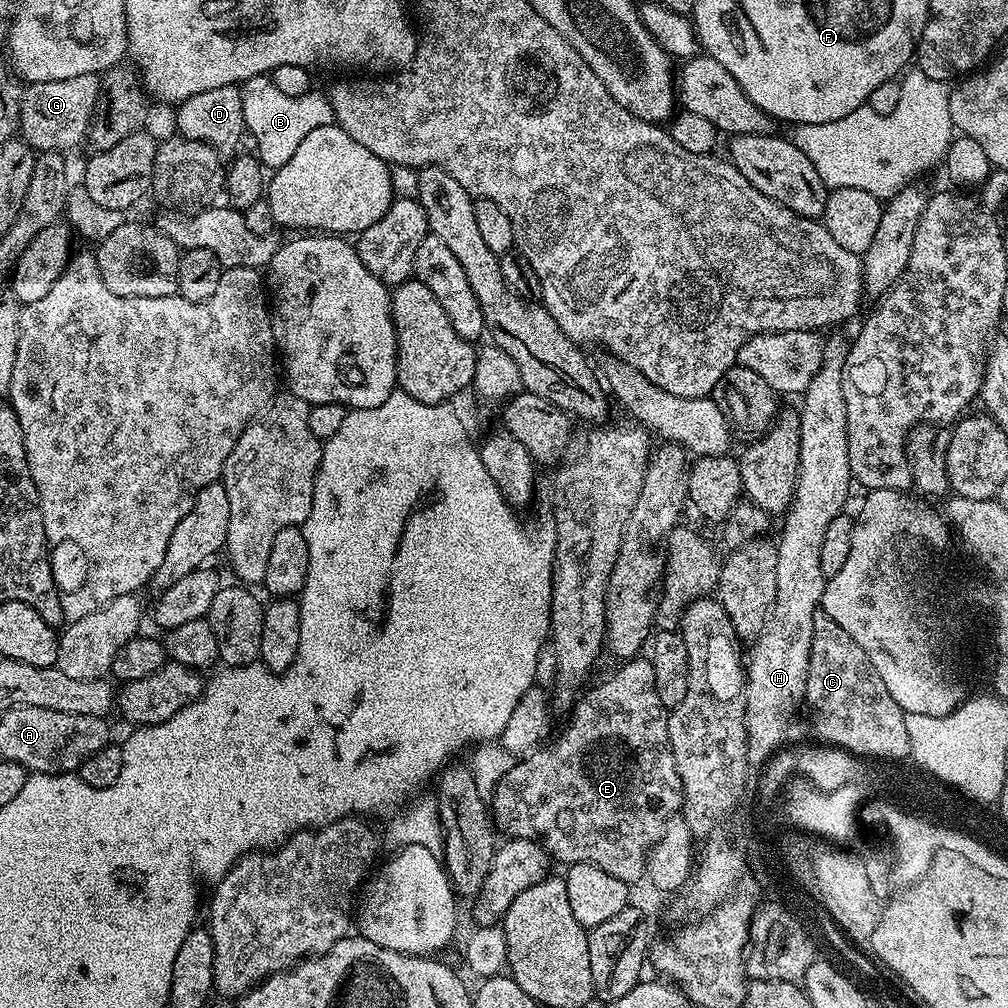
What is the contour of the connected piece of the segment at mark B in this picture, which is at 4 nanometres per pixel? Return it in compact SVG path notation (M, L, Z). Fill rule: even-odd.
M267 75L244 81L240 88L244 126L247 135L256 139L254 152L265 169L275 170L286 166L306 134L318 130L318 126L333 123L331 99L327 95L319 96L316 92L311 90L301 97L290 97L282 94Z

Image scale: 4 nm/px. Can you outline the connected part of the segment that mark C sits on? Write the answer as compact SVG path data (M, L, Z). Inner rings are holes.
M822 610L814 614L814 638L810 646L808 678L804 681L806 708L812 711L812 732L821 745L832 745L856 756L881 762L903 761L908 750L905 712L878 678L878 670L866 658L866 650Z

